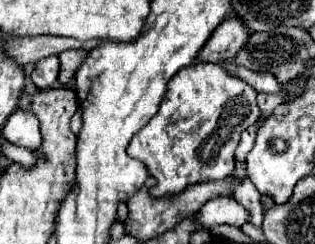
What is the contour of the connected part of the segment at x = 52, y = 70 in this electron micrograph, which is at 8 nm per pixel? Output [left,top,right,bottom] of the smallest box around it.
[31,56,59,88]

